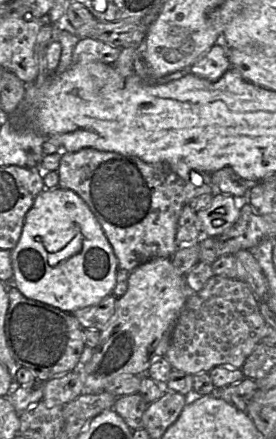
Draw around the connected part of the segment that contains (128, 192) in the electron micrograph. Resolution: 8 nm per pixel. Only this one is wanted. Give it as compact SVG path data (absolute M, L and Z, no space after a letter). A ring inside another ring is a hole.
M82 148L75 152L62 152L57 172L59 176L58 187L75 192L88 205L92 213L95 215L118 259L118 269L122 269L130 273L141 264L144 264L152 259L171 258L178 250L179 247L176 244L176 232L178 220L185 205L184 187L186 182L173 172L167 164L146 163L135 156L125 156L119 153L99 151L93 148Z

